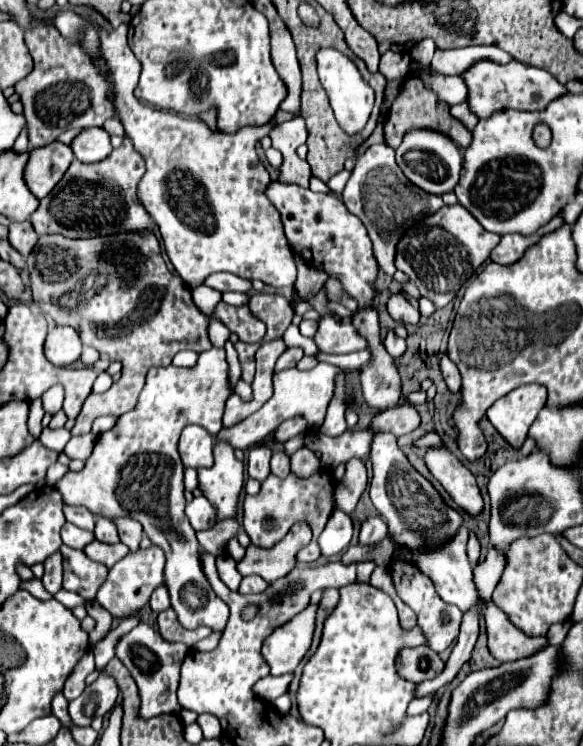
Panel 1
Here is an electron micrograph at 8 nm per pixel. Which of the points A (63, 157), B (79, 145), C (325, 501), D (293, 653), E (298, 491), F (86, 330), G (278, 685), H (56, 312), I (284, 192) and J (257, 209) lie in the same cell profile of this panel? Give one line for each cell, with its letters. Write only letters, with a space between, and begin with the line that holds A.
A
B
C E
D
F H
G
I
J

